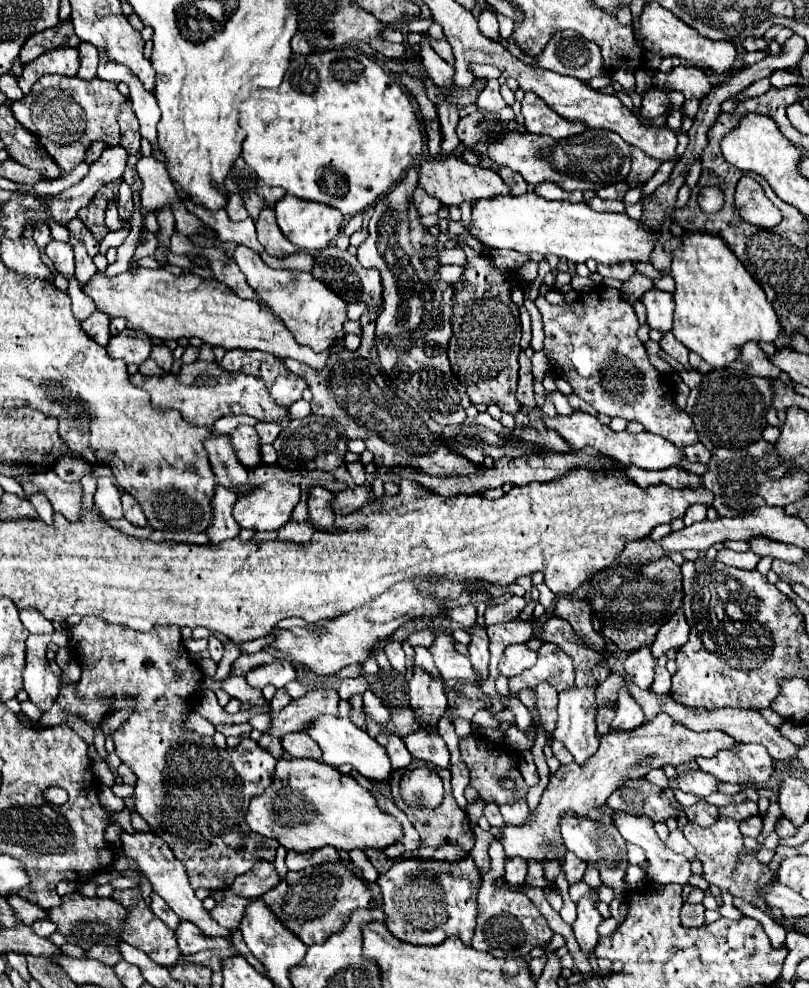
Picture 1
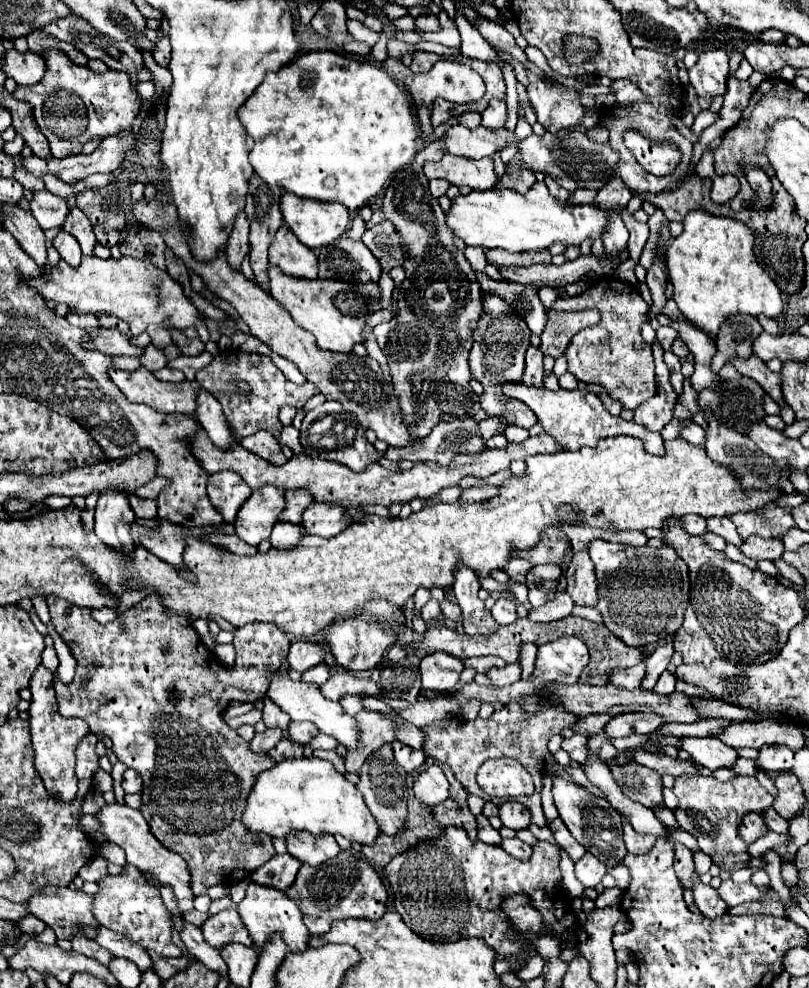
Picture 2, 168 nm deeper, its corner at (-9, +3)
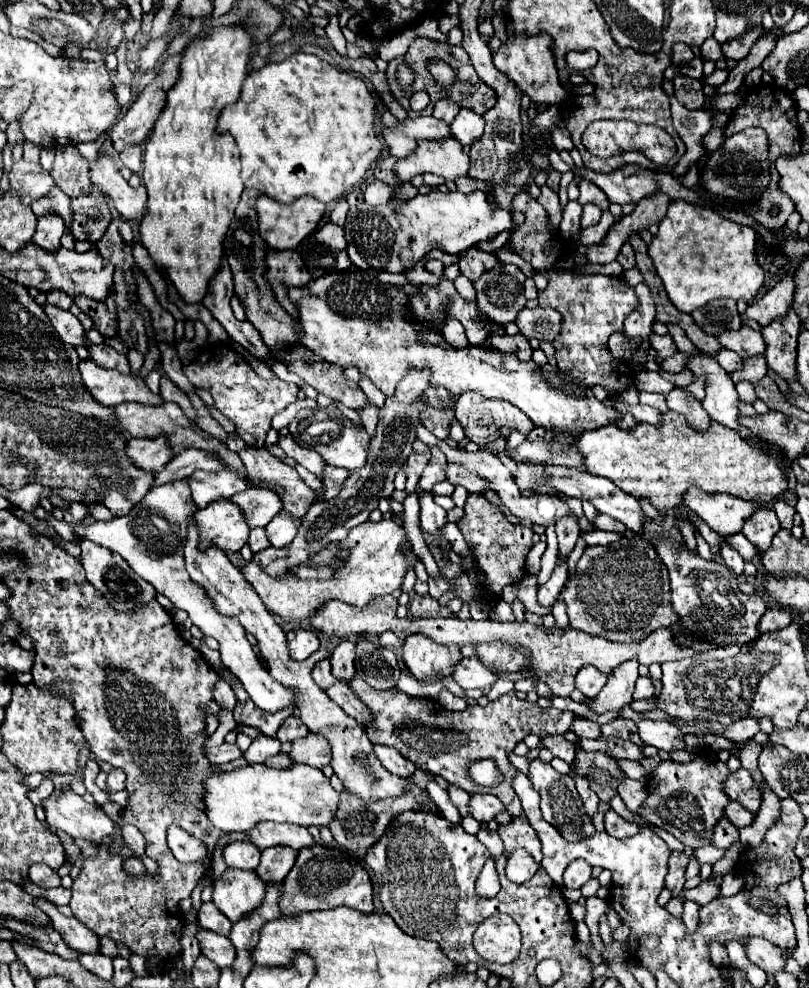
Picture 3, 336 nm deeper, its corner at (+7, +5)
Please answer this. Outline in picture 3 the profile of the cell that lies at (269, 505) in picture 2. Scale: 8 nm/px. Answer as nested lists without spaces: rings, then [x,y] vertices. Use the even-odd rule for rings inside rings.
[[[216,500],[206,508],[198,510],[196,522],[200,526],[200,546],[216,544],[222,550],[238,552],[248,542],[248,524],[244,512],[230,500]]]

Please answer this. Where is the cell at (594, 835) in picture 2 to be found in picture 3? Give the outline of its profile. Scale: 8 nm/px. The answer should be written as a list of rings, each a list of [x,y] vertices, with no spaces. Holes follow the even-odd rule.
[[[532,760],[530,762],[530,782],[532,786],[536,788],[536,792],[540,794],[540,810],[542,810],[542,816],[548,824],[552,824],[560,836],[568,842],[580,842],[580,840],[586,840],[590,836],[596,834],[596,828],[592,824],[592,818],[586,814],[584,810],[584,802],[580,798],[580,794],[576,792],[576,786],[574,786],[574,780],[568,776],[568,774],[560,774],[556,772],[550,764],[542,762],[542,760]]]

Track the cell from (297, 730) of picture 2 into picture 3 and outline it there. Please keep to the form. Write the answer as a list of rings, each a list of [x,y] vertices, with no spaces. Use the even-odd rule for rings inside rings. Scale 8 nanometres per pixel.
[[[290,716],[284,720],[284,724],[280,726],[280,730],[276,732],[276,738],[280,742],[294,742],[300,736],[306,736],[308,728],[304,728],[304,722],[298,716]]]

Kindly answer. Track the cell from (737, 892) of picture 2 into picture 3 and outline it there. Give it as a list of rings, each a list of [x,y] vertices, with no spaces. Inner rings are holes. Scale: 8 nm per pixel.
[[[706,880],[706,882],[700,882],[696,888],[688,890],[684,900],[694,900],[700,906],[706,906],[708,902],[712,902],[718,896],[720,896],[720,886],[714,880]]]

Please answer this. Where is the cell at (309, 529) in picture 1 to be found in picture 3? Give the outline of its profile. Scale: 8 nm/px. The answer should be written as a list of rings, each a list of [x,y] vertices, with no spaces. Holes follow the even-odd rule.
[[[256,528],[256,530],[252,530],[252,532],[250,532],[250,538],[248,538],[248,544],[250,544],[250,550],[252,550],[254,554],[272,546],[272,544],[268,544],[268,540],[266,540],[266,532],[264,532],[264,528]]]

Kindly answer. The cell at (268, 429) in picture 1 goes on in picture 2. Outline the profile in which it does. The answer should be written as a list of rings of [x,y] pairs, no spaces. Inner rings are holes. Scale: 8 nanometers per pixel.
[[[284,426],[282,434],[280,434],[280,442],[286,444],[288,448],[292,448],[294,454],[306,454],[306,450],[300,444],[300,432],[294,426]]]

